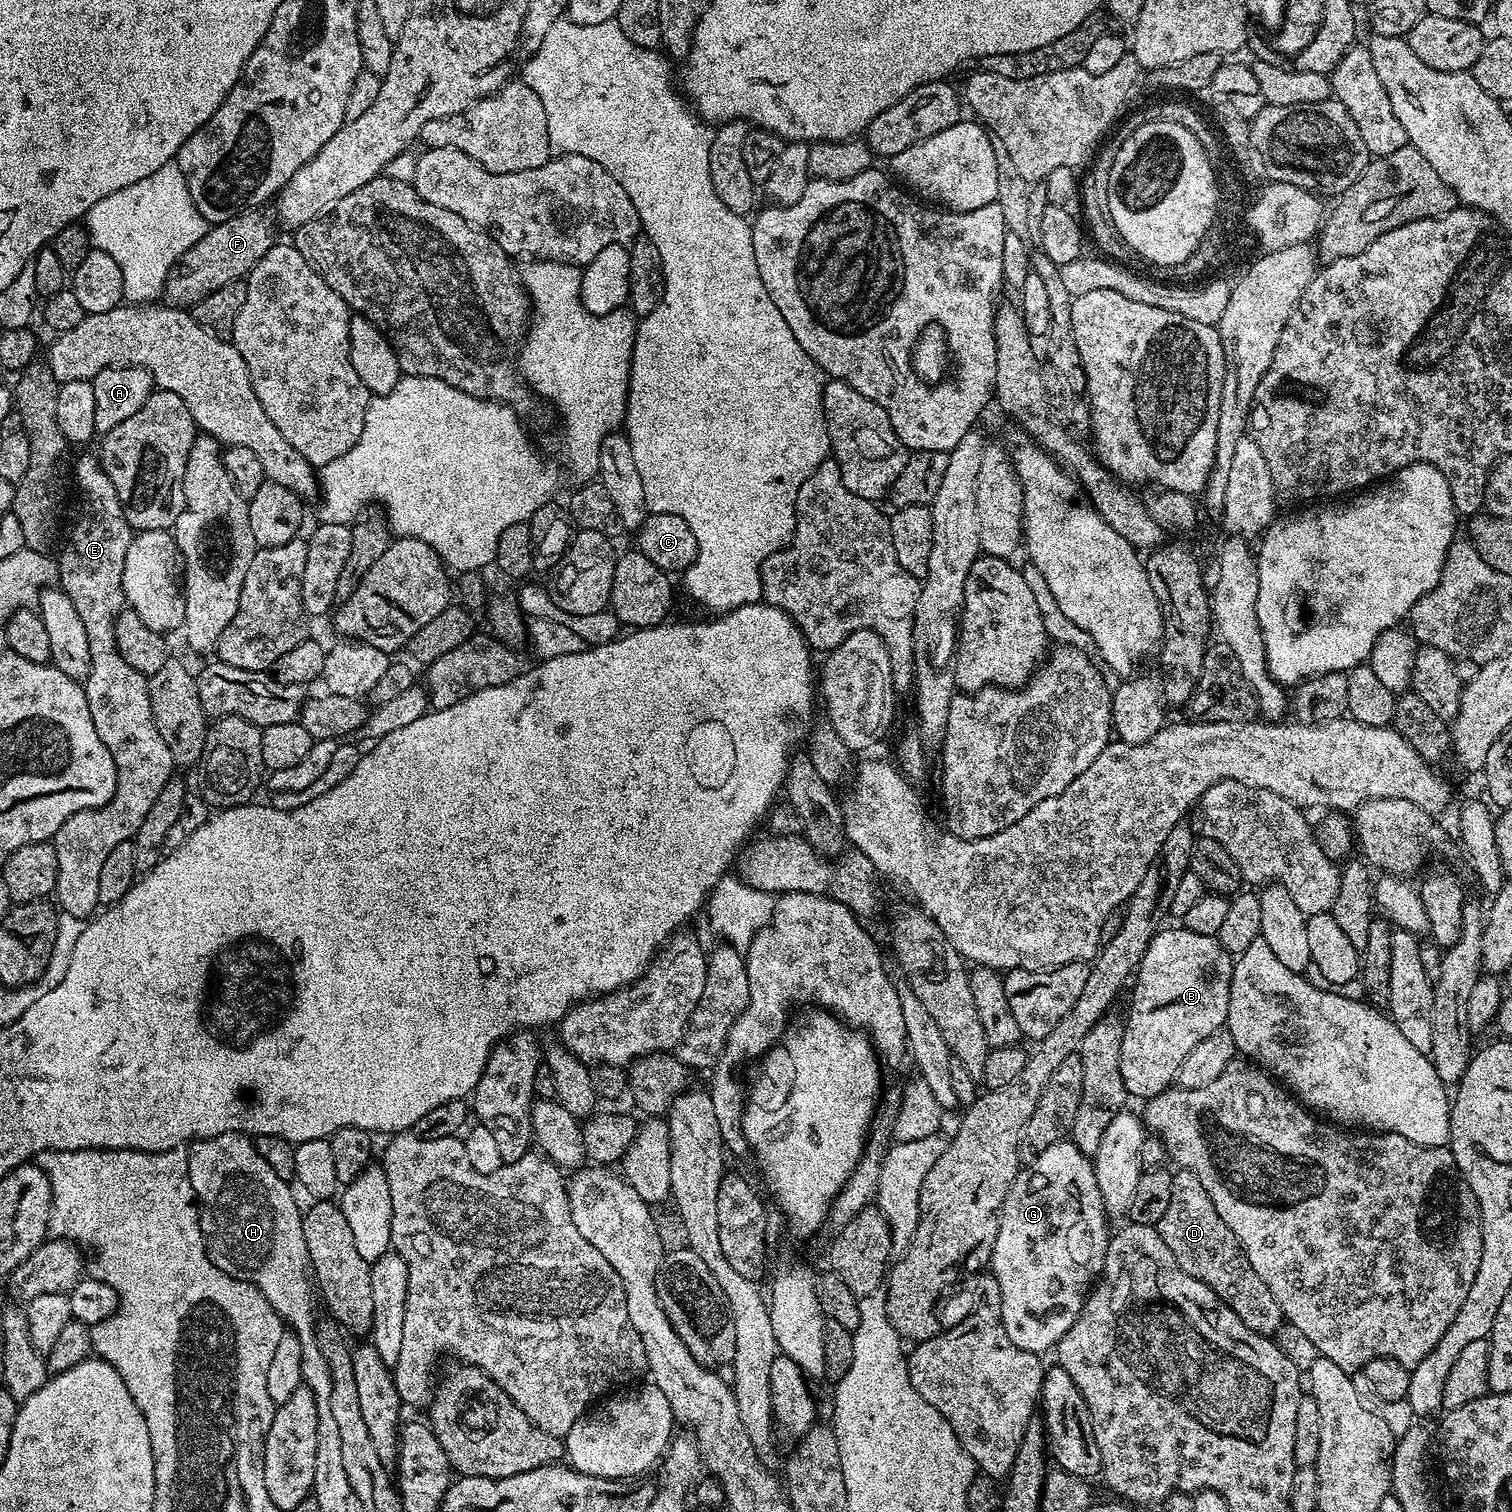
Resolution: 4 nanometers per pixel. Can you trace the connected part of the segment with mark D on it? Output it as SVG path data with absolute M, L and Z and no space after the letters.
M1185 1168L1172 1172L1170 1186L1170 1207L1166 1214L1155 1224L1162 1234L1162 1242L1170 1246L1170 1254L1190 1274L1190 1278L1198 1278L1198 1282L1206 1282L1230 1310L1250 1330L1263 1336L1275 1337L1285 1323L1282 1306L1278 1306L1278 1298L1270 1294L1270 1286L1254 1274L1254 1266L1250 1266L1250 1258L1246 1258L1243 1246L1234 1238L1234 1230L1218 1218L1218 1210L1214 1210L1214 1202L1210 1202L1210 1194L1202 1187L1198 1174L1190 1174Z

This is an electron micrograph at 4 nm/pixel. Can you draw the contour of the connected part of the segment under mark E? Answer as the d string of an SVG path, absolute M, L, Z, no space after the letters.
M84 454L76 462L72 468L74 477L74 484L78 488L78 514L76 520L70 530L68 541L64 544L64 549L60 552L60 560L58 556L58 587L60 591L67 594L70 602L74 606L74 610L78 610L78 618L82 618L82 627L85 628L86 634L90 638L90 674L82 681L82 687L88 705L90 706L90 718L94 722L94 730L98 730L98 738L102 738L102 742L106 746L106 750L110 750L110 754L114 758L114 766L116 767L116 789L114 796L101 808L91 808L90 810L82 810L78 814L74 814L70 818L66 818L66 822L62 822L62 826L52 837L50 843L54 846L54 854L58 854L58 882L56 883L56 890L54 893L55 903L58 905L59 911L65 916L78 916L81 918L88 918L93 915L101 907L100 899L98 898L98 877L102 866L106 862L110 850L114 850L114 846L118 846L122 842L132 840L136 835L138 826L142 826L146 814L150 810L150 806L154 806L155 800L158 798L162 786L166 786L168 780L173 779L174 765L172 763L172 755L170 754L170 746L166 746L166 742L162 738L162 734L158 734L158 726L154 722L154 714L150 710L150 694L148 693L148 677L144 676L138 670L134 670L134 666L130 666L126 662L126 658L122 658L122 654L118 654L118 646L114 642L114 622L118 618L120 612L125 611L126 601L124 599L124 591L122 590L122 570L126 566L126 550L130 550L130 542L134 535L133 529L125 520L124 511L121 508L121 503L118 502L117 491L114 490L113 483L110 478L106 477L105 470L100 465L99 457L97 455Z

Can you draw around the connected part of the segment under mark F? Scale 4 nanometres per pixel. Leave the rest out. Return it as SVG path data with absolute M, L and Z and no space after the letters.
M264 210L243 212L240 216L230 218L221 224L213 224L208 232L186 254L182 254L179 262L172 267L164 283L163 299L169 305L191 309L206 294L214 294L218 286L226 286L226 282L244 280L252 267L270 250L274 243L272 224L274 220Z

